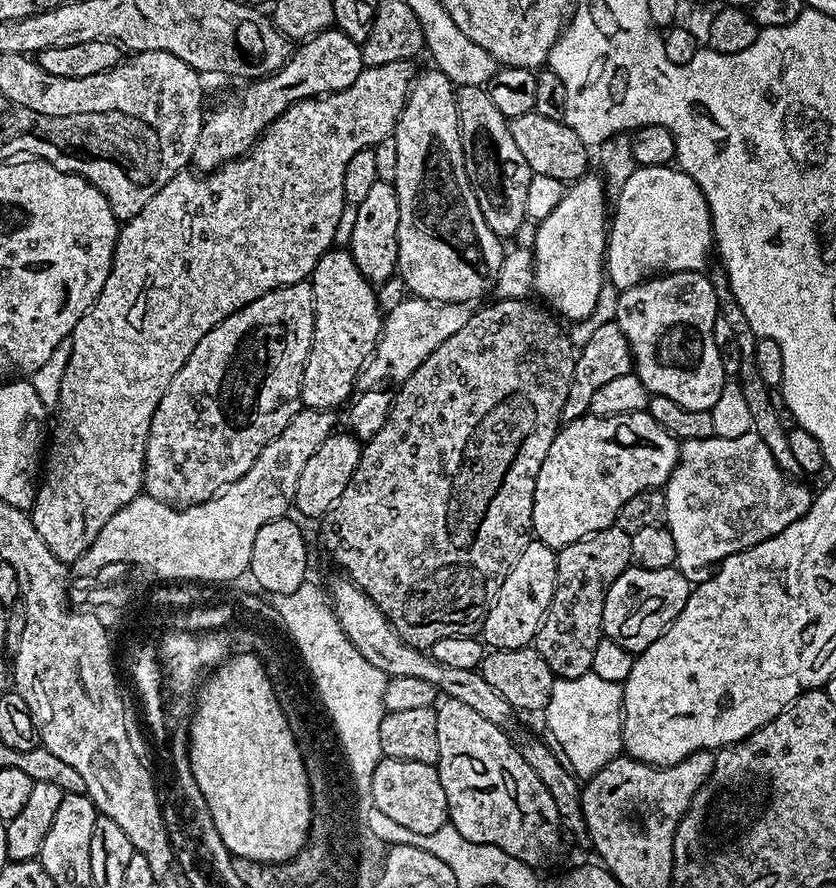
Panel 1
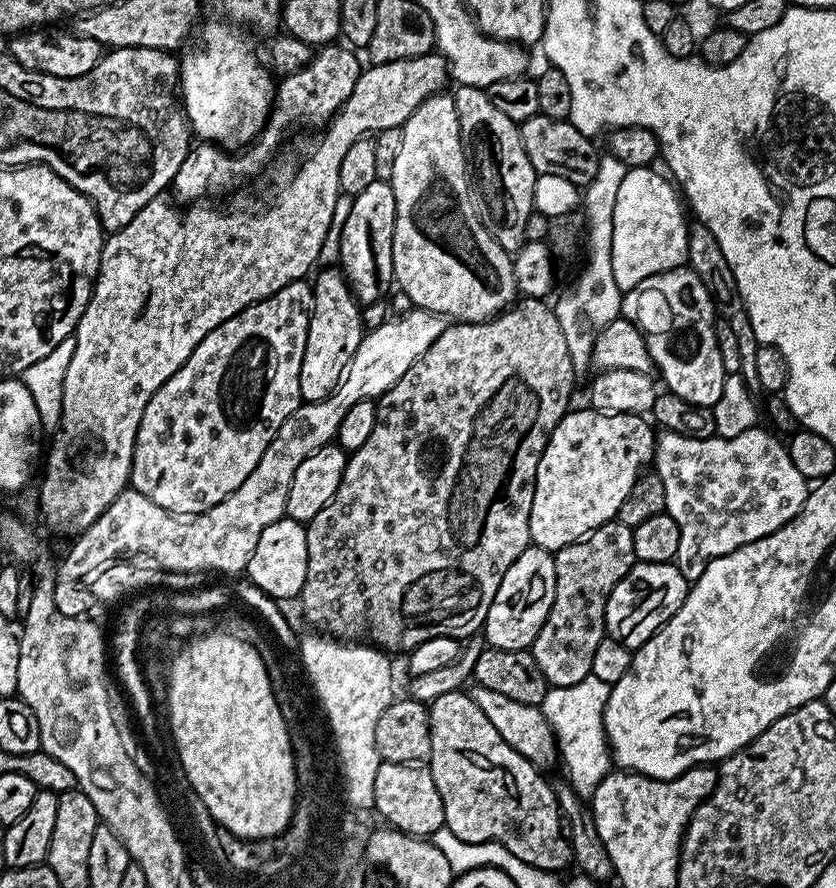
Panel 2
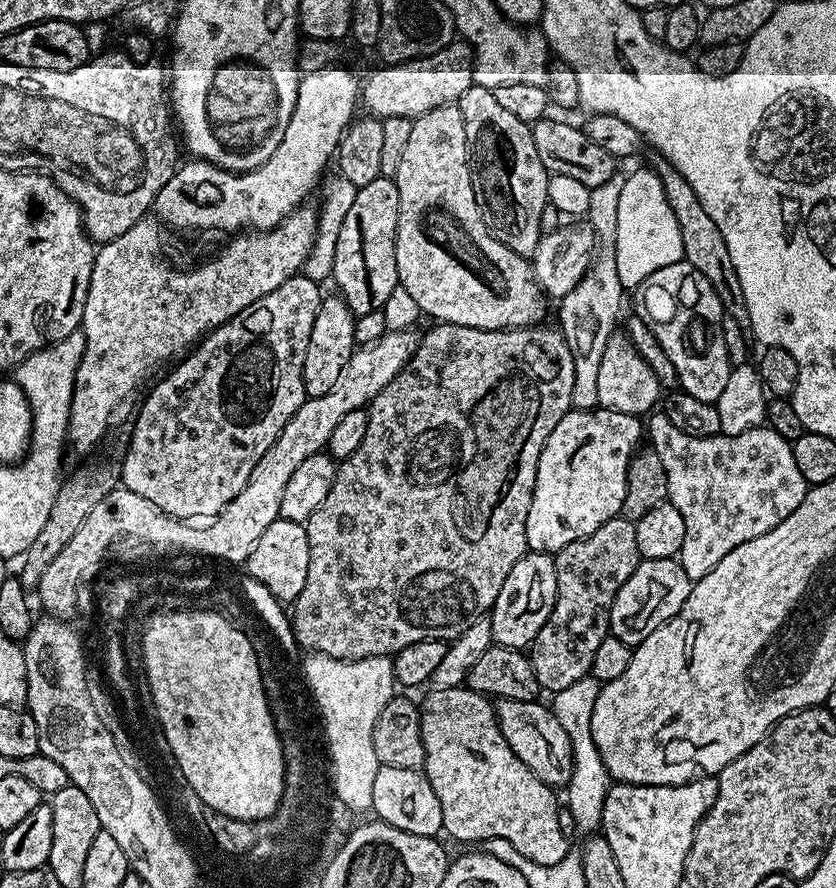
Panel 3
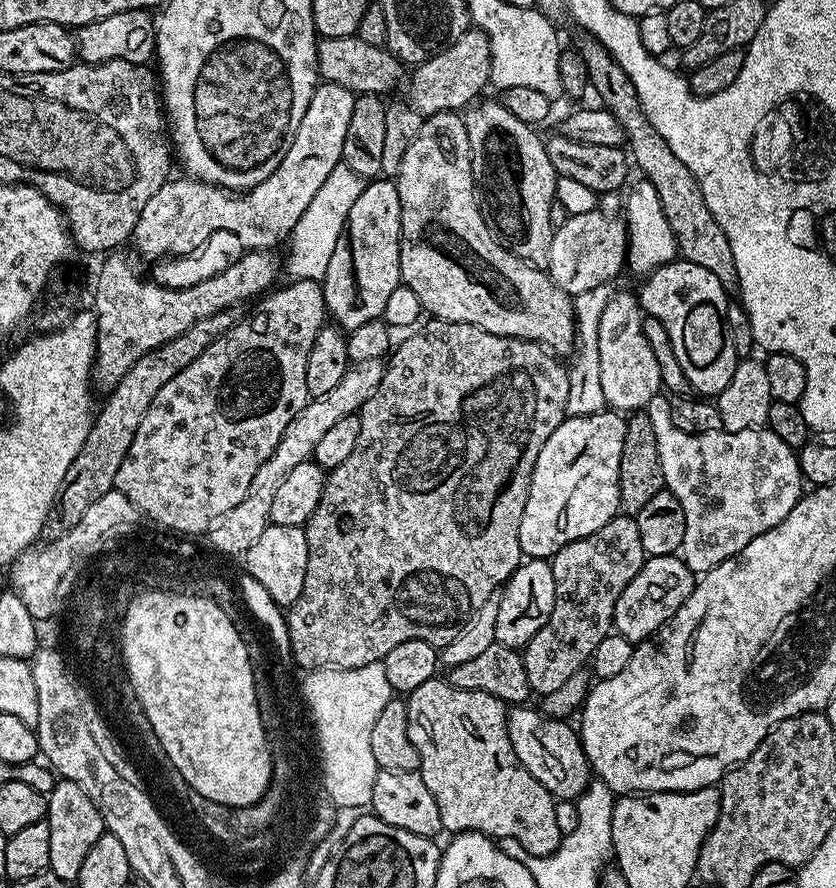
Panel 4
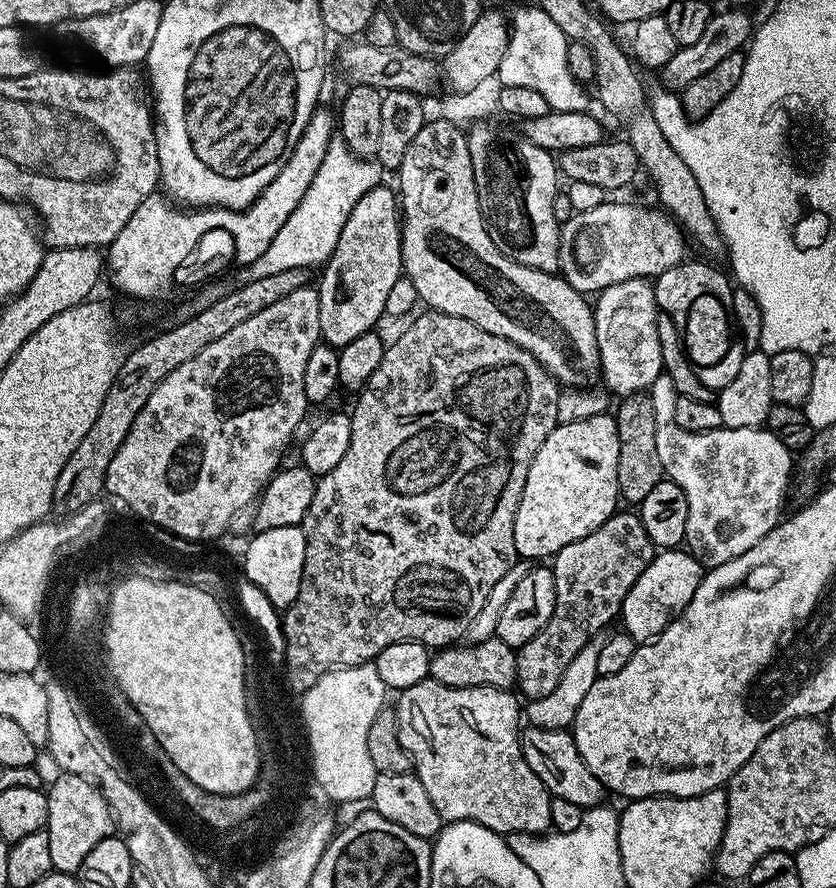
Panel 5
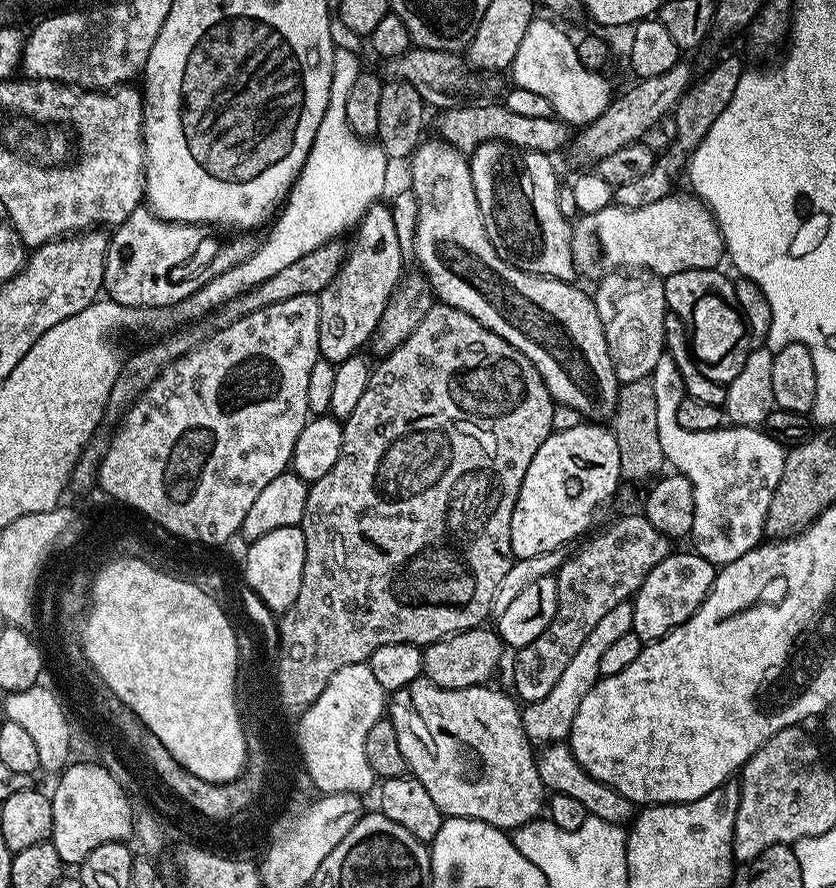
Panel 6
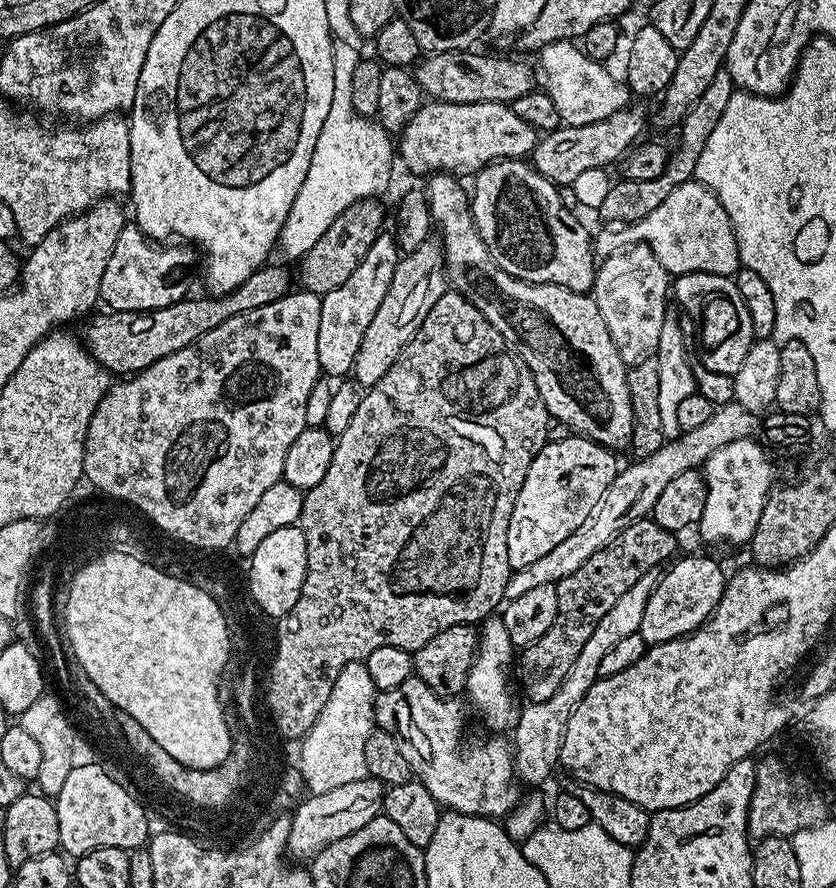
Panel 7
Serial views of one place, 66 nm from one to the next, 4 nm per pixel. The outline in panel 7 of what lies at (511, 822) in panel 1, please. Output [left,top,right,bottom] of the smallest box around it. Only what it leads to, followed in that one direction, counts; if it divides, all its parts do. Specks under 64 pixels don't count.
[373,675,522,817]

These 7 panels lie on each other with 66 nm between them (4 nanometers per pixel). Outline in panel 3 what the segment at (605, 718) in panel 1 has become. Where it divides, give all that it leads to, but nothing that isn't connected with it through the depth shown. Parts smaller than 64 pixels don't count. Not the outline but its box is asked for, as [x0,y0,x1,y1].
[550,674,614,834]

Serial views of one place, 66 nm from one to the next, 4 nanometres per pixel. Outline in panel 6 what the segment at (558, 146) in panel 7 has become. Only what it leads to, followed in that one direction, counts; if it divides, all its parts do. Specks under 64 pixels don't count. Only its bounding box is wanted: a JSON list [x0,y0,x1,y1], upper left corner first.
[570,62,693,162]

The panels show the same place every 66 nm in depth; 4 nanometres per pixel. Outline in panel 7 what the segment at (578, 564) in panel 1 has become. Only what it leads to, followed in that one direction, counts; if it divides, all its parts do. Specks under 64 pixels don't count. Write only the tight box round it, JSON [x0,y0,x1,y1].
[514,520,677,703]

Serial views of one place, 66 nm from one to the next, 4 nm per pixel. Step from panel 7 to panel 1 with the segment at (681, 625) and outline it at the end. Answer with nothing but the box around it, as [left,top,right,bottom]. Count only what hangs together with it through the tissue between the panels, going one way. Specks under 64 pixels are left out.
[602,566,690,654]

